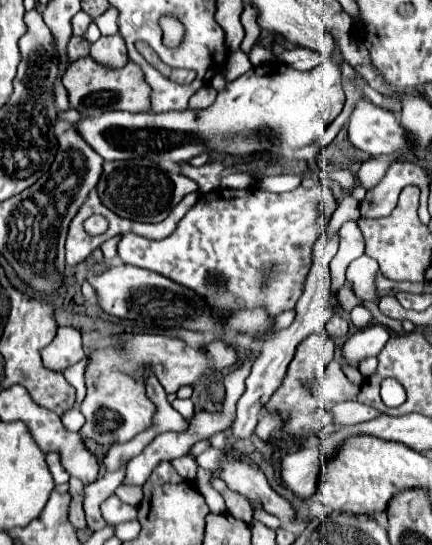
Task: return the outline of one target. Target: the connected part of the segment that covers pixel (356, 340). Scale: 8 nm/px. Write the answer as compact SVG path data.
M371 325L359 329L347 337L347 341L341 347L341 353L349 363L359 363L365 357L379 355L385 343L389 341L389 337L391 337L389 329L383 325Z

